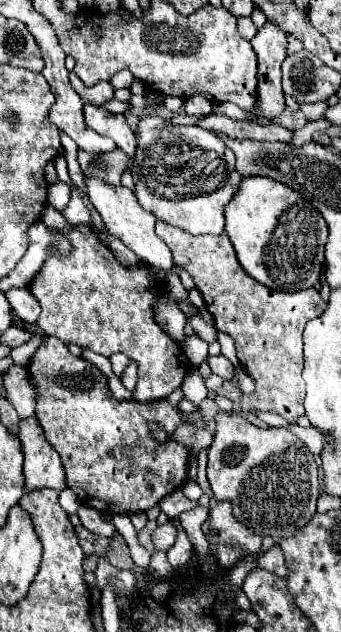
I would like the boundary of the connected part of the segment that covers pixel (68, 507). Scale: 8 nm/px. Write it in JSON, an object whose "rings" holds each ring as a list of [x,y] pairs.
{"rings":[[[65,488],[59,495],[59,503],[68,514],[75,514],[80,505],[77,496],[69,488]]]}

